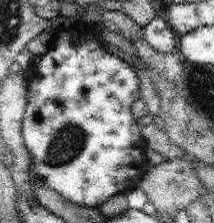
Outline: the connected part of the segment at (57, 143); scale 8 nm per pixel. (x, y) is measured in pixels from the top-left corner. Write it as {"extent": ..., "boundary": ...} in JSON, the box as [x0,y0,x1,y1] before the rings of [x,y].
{"extent":[22,25,148,207],"boundary":[[[66,25],[60,26],[47,52],[34,59],[28,75],[22,138],[30,153],[31,168],[50,189],[75,205],[99,207],[115,194],[139,186],[148,169],[141,127],[132,114],[132,103],[142,96],[142,88],[134,66],[107,52],[100,41],[84,42],[76,28],[72,28],[72,40],[68,42]]]}

